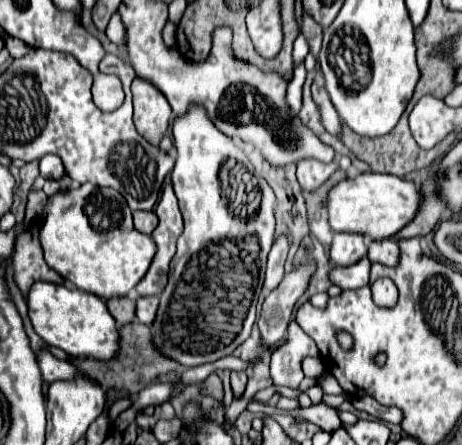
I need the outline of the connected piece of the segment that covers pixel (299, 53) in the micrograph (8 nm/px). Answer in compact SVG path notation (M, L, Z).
M299 35L299 37L297 37L297 41L295 41L295 47L293 47L293 63L295 63L295 65L299 65L301 61L305 61L307 53L309 53L309 45L307 45L305 37L303 37L303 35Z

